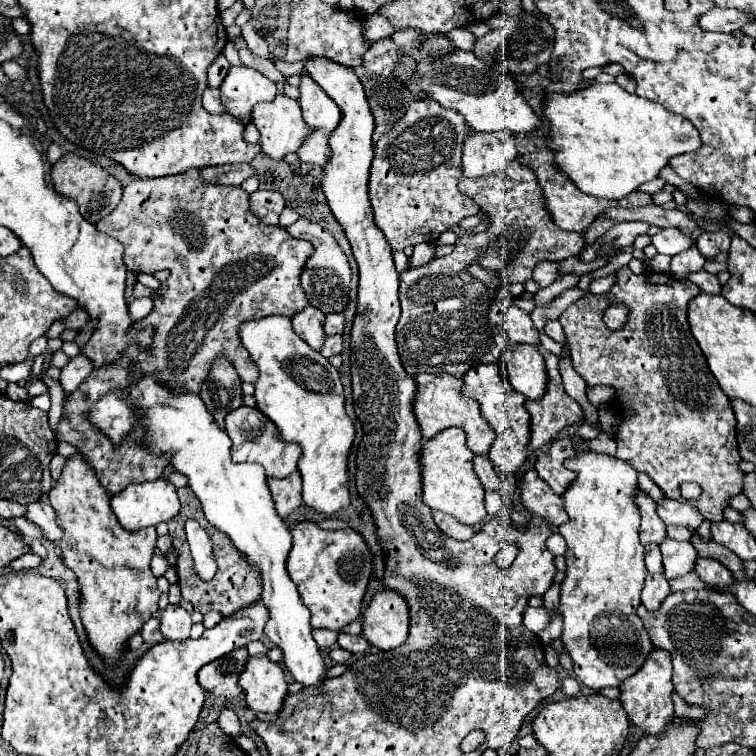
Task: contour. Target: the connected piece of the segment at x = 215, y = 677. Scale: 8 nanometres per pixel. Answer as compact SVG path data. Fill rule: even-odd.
M239 648L239 650L233 650L231 654L223 656L223 658L217 658L215 662L211 664L205 664L199 672L197 672L197 680L199 684L215 694L215 696L221 696L221 698L235 698L239 696L243 690L241 686L237 684L237 678L247 662L247 650L245 648Z

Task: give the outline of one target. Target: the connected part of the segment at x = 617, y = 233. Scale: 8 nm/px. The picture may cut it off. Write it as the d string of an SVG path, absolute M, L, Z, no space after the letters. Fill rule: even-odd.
M621 222L619 226L613 226L607 234L598 238L596 242L591 245L591 248L587 248L581 258L585 262L591 262L596 259L597 252L607 254L611 248L621 248L621 246L631 246L633 240L639 236L639 234L645 234L649 230L649 224L647 222Z

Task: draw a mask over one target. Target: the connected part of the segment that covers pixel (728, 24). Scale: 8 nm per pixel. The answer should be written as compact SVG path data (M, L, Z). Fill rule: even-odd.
M713 8L699 16L701 30L709 32L737 32L741 30L751 18L751 14L739 14L739 10L725 10L725 8Z

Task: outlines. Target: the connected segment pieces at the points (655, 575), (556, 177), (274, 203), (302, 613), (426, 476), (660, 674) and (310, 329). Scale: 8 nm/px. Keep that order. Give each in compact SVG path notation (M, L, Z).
M657 544L645 546L645 566L647 566L647 578L641 590L641 604L647 606L647 610L651 612L659 608L659 602L663 602L663 598L667 598L669 594L669 582L663 574L661 552Z
M529 152L525 156L517 156L517 160L523 166L531 166L531 170L535 172L537 182L543 190L543 200L545 200L547 212L551 214L553 222L563 230L583 232L587 226L591 226L591 222L595 220L595 214L603 214L603 210L607 206L647 206L647 204L651 204L651 196L645 192L639 192L639 190L633 190L627 198L621 198L617 202L609 202L609 200L601 200L601 198L583 194L573 182L567 182L567 178L563 178L563 174L559 174L559 170L555 170L555 166L551 166L551 152Z
M257 190L251 194L251 210L263 224L279 224L285 198L273 190Z
M155 374L129 376L129 386L125 390L109 390L99 398L91 406L91 412L87 412L87 420L95 430L107 436L115 448L131 436L135 426L143 426L145 436L141 438L141 444L151 454L169 458L171 468L187 476L189 486L203 506L207 522L217 530L223 530L233 540L235 548L247 556L251 566L261 572L261 598L271 614L265 634L283 650L287 670L293 674L295 682L305 688L321 686L327 680L329 668L311 636L311 612L303 606L297 586L287 578L285 560L291 550L291 532L279 514L275 514L263 466L233 462L231 440L227 432L215 424L215 418L209 414L203 400L187 390L171 392Z
M445 428L437 436L425 440L419 460L421 460L423 502L431 510L445 512L455 520L459 520L461 524L469 526L475 526L487 516L483 502L483 486L473 472L473 452L465 444L463 430Z
M653 648L649 652L645 664L641 666L641 670L619 684L619 690L621 690L619 700L623 702L623 708L625 708L627 716L629 716L629 720L635 726L639 726L643 730L643 734L659 734L663 730L665 722L673 720L673 700L671 700L673 682L671 682L671 670L673 670L671 654L667 650Z
M305 306L291 318L295 334L299 334L315 350L321 350L323 346L323 318L325 314L321 310L315 310L313 306Z

